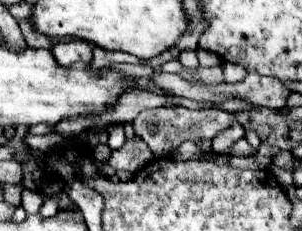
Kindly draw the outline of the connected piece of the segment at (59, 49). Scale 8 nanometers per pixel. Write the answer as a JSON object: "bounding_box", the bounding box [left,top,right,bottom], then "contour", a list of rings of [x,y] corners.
{"bounding_box":[51,39,93,65],"contour":[[[79,39],[67,41],[67,43],[57,43],[57,45],[53,45],[51,51],[59,65],[71,65],[77,61],[91,63],[91,57],[93,57],[93,45],[89,41],[79,41]]]}

